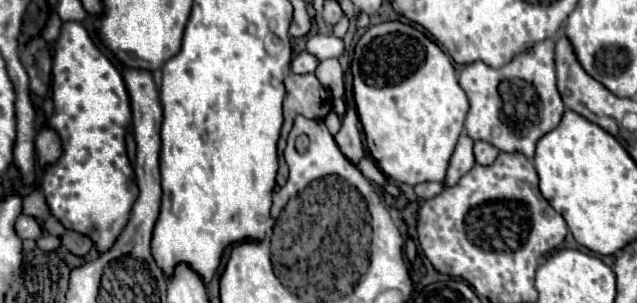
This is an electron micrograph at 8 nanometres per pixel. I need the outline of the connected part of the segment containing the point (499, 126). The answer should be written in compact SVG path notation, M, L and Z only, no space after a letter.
M543 40L535 44L535 48L529 54L521 54L513 58L513 62L509 62L507 66L499 70L483 62L465 66L463 72L459 74L459 86L467 92L467 98L471 104L467 112L467 120L465 120L465 134L499 134L501 152L519 152L525 158L533 160L537 138L543 138L549 130L553 130L553 126L561 122L561 116L565 112L565 104L555 86L555 60L553 58L555 58L555 42Z

